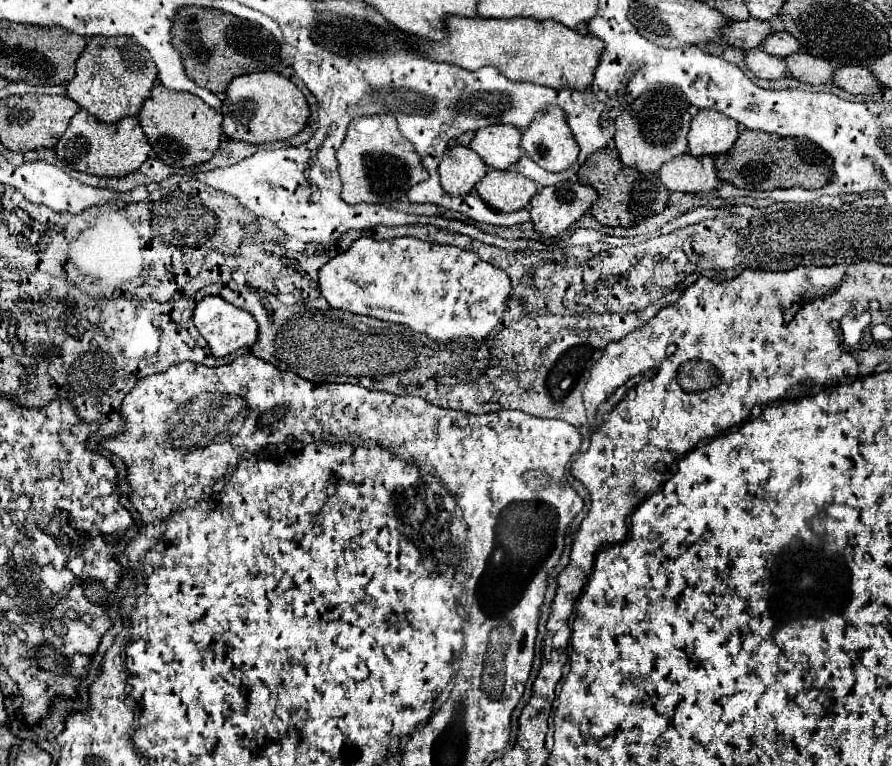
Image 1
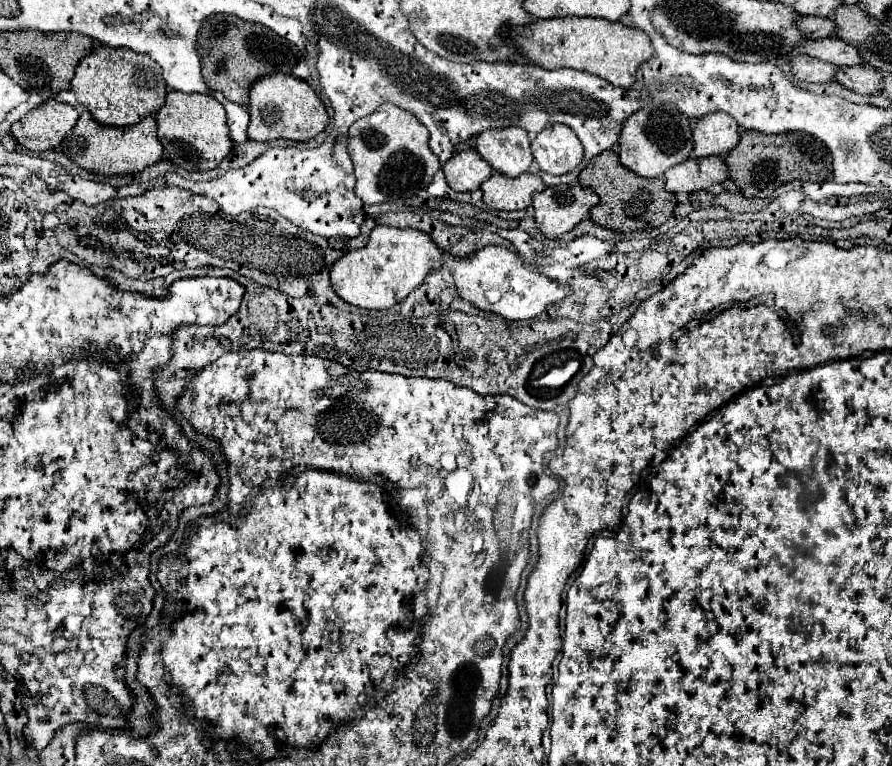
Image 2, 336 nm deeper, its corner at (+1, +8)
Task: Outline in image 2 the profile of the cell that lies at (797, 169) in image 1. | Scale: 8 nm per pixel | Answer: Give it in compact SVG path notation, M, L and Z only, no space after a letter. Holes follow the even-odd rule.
M744 131L740 143L724 157L728 177L736 183L744 197L770 197L772 191L790 181L824 181L832 175L832 155L816 137L806 133L764 135L760 131Z

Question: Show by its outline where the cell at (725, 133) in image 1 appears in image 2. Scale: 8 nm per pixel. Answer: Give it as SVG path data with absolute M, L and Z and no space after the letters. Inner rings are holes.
M722 111L708 113L706 117L700 117L692 129L692 139L694 155L698 159L710 155L726 155L738 145L738 123Z

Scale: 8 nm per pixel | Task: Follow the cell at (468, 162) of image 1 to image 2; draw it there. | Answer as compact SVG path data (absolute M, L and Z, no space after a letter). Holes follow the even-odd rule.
M474 149L454 153L442 169L454 191L476 191L492 175L492 167Z

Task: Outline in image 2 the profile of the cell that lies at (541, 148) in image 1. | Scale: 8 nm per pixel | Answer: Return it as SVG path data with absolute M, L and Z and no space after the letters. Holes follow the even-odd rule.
M546 125L532 141L534 159L542 171L550 175L564 175L582 161L582 143L566 125Z

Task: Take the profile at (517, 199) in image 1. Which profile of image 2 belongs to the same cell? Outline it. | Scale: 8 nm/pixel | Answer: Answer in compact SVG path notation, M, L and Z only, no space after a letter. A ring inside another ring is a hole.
M494 171L484 183L482 183L484 203L490 209L502 209L502 211L516 211L526 209L532 203L532 195L546 189L542 179L536 173L524 173L516 179L506 177L498 171Z

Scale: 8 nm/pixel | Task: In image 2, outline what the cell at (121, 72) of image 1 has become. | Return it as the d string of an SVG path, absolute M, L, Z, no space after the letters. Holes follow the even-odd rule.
M96 45L90 55L86 55L72 79L72 91L80 105L84 105L92 117L102 125L136 125L148 115L154 115L166 97L166 83L162 71L146 53L134 53L132 49L114 49L106 45Z

